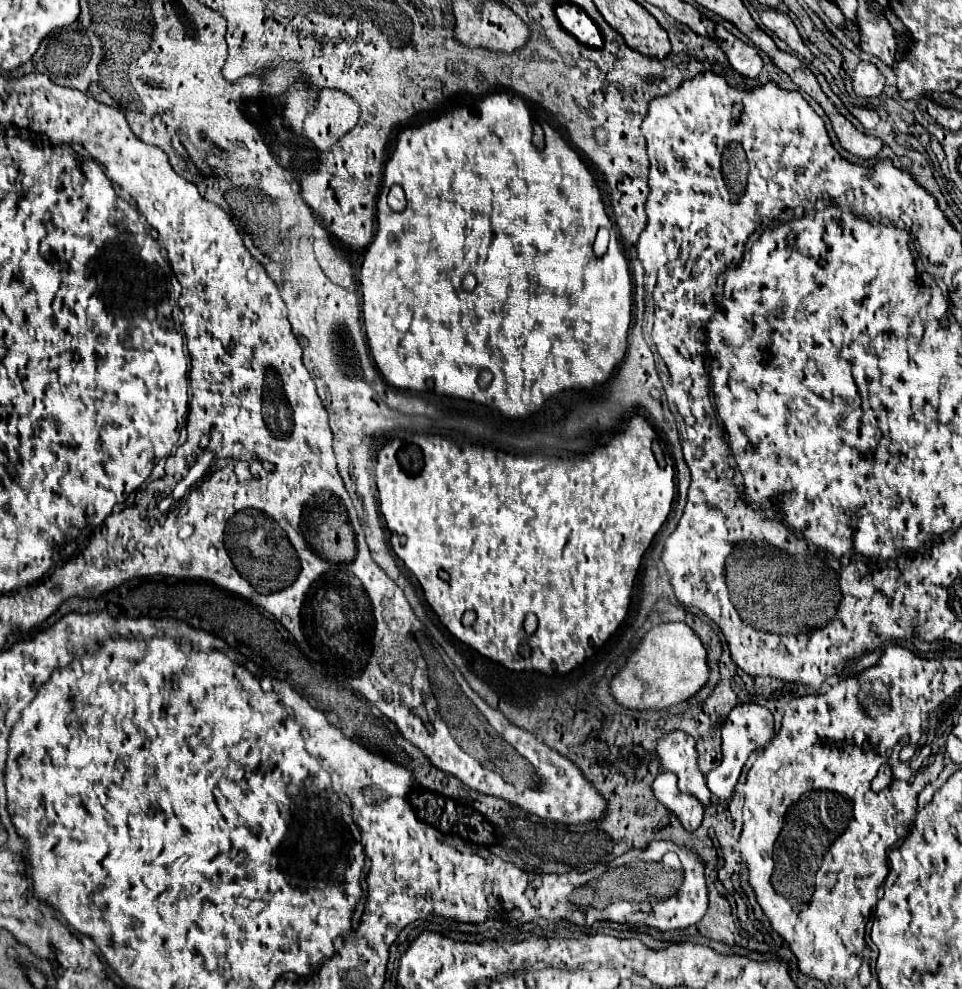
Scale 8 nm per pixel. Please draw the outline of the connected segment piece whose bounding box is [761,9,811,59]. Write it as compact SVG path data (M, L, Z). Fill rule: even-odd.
M767 9L767 11L761 13L761 21L763 21L763 25L771 33L775 33L779 39L783 39L791 49L795 49L803 57L811 59L811 51L807 49L807 45L801 39L801 35L799 35L793 19L787 13L781 13L781 11L775 11L775 9Z

